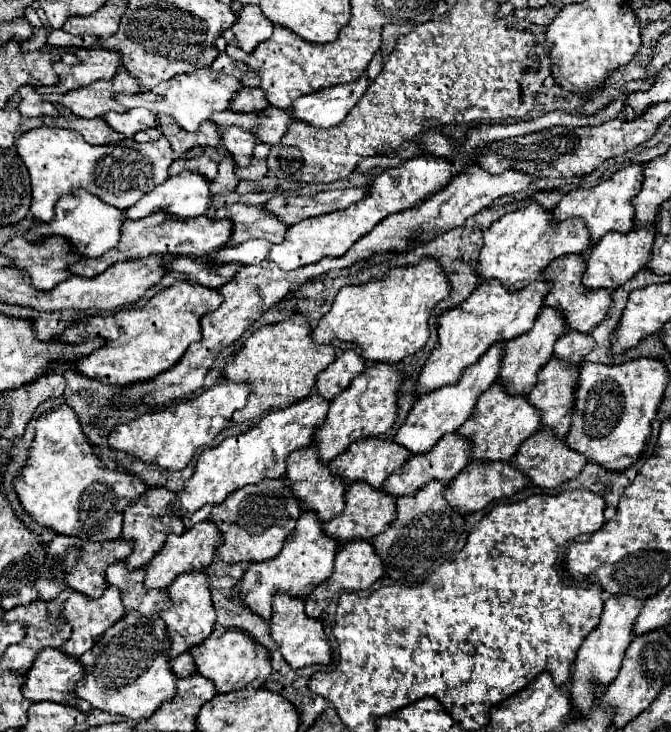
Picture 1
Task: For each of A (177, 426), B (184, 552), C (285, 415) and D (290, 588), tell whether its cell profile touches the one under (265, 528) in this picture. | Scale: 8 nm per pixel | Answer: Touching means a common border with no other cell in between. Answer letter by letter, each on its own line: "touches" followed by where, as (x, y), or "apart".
A: apart
B: touches (219, 531)
C: touches (246, 485)
D: touches (282, 545)

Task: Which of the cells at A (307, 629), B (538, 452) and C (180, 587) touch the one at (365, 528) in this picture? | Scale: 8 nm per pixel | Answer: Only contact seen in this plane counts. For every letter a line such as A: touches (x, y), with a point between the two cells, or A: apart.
A: apart
B: apart
C: apart

